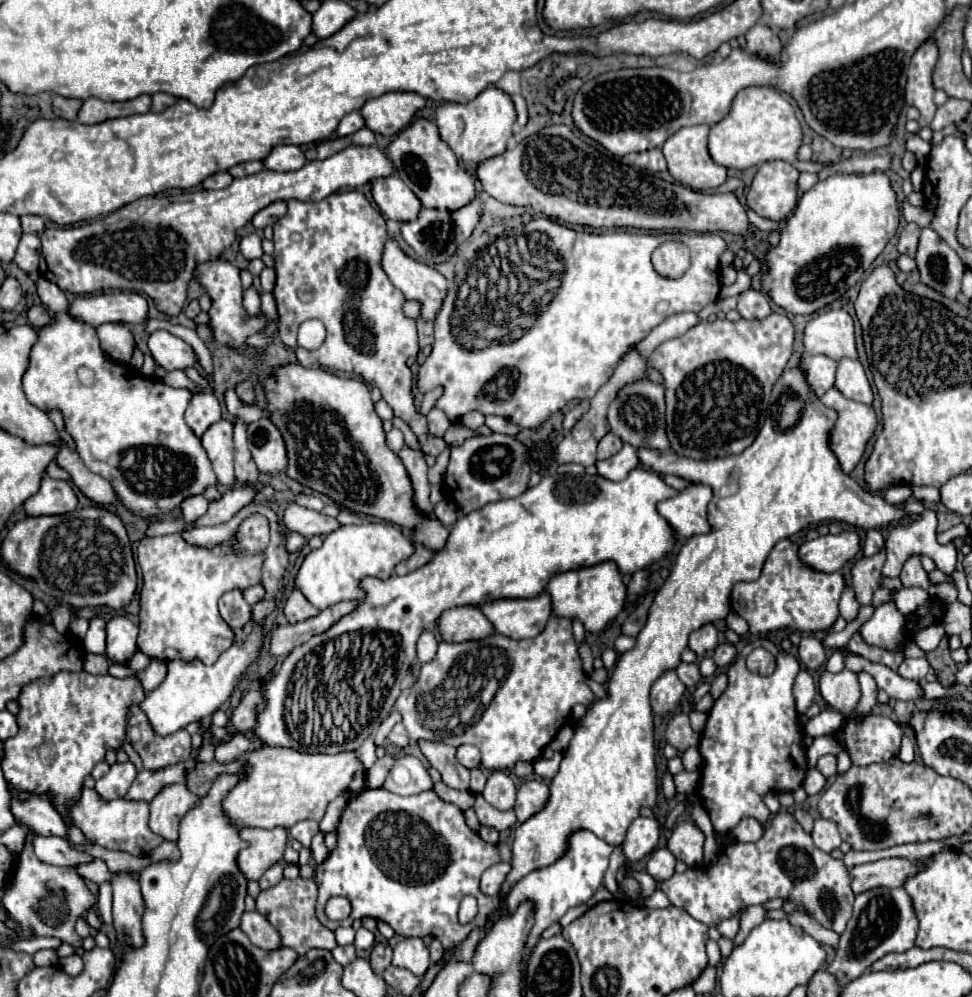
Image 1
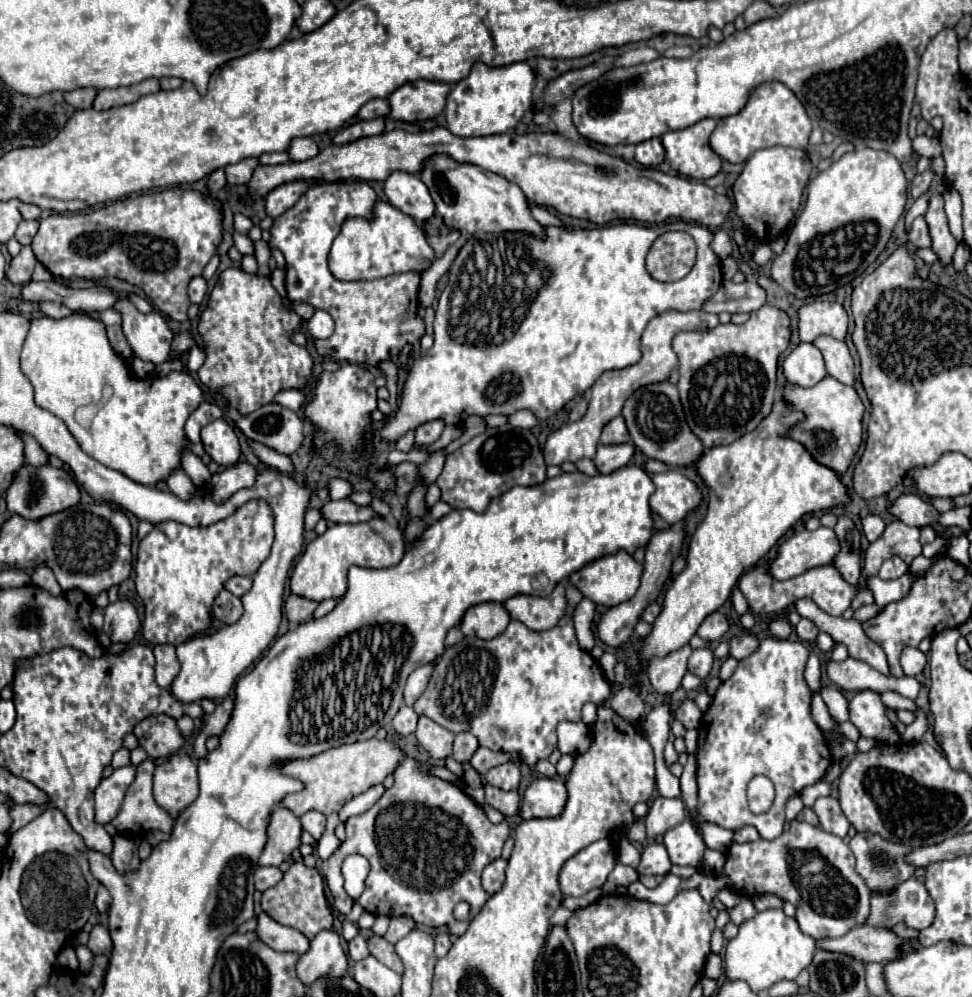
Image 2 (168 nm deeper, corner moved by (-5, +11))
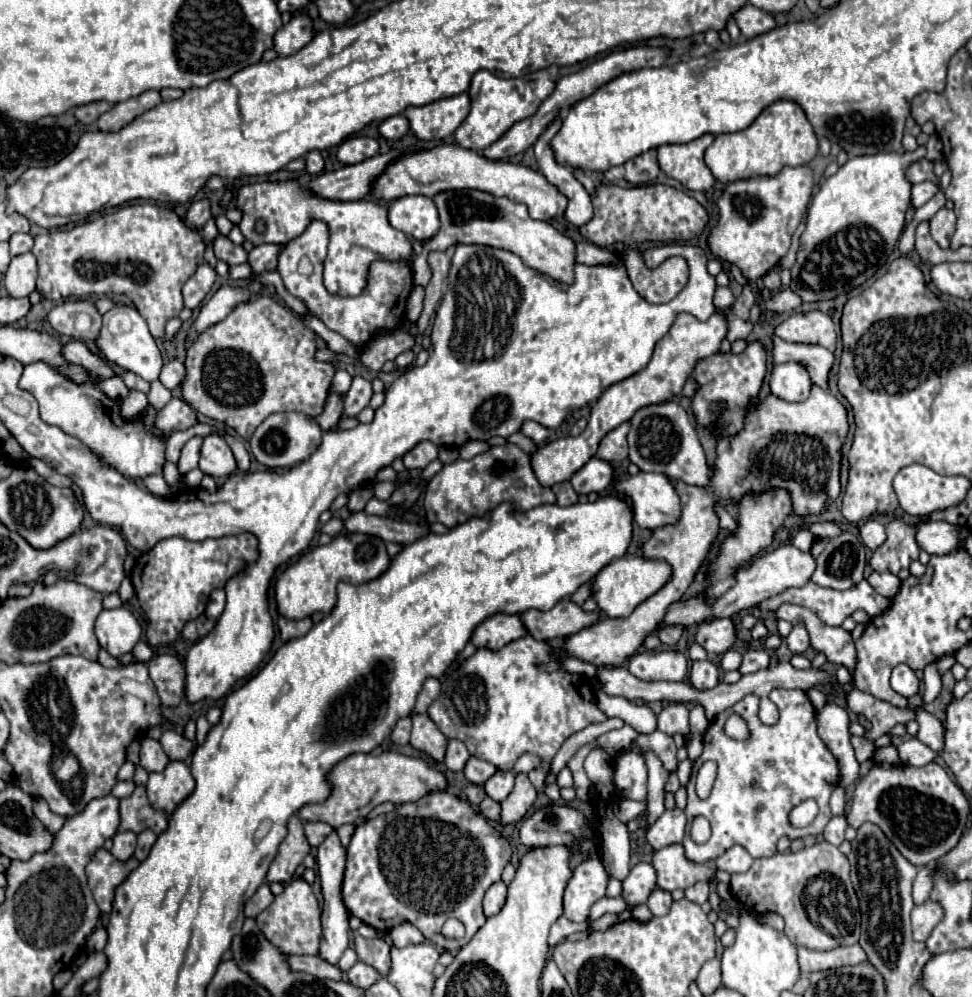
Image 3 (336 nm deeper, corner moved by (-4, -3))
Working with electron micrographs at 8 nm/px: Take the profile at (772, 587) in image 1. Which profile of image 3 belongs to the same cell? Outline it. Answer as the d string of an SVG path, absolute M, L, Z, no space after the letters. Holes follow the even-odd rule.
M861 580L857 586L853 586L853 588L849 588L849 590L833 590L833 588L823 588L823 586L815 584L815 582L807 582L807 584L801 586L801 588L787 588L785 592L781 592L781 594L777 594L777 596L771 596L769 600L761 602L757 608L759 608L759 610L767 610L767 612L775 612L775 610L777 610L781 604L785 604L785 602L789 602L789 604L799 604L799 606L805 606L805 608L813 610L813 612L821 618L823 624L833 626L833 628L841 626L843 620L845 620L847 616L851 616L855 610L859 610L859 608L865 610L871 618L879 616L881 612L885 612L885 610L889 608L889 598L877 594L877 592L869 586L867 580Z

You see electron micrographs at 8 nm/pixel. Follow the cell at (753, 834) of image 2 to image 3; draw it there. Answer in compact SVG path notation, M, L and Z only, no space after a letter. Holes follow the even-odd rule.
M741 846L729 848L723 856L719 856L715 860L717 870L725 870L727 874L743 874L743 872L747 872L751 868L751 864L753 864L751 854Z

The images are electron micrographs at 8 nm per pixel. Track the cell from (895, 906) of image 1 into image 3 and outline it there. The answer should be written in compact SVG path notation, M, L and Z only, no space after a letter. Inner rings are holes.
M927 900L921 906L915 906L911 912L911 924L913 924L913 940L917 942L925 942L929 938L929 934L933 932L933 928L943 920L945 912L941 908L941 904Z

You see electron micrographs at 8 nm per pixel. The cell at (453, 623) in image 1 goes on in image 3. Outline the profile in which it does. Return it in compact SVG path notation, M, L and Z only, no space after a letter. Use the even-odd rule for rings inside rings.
M495 614L477 626L471 642L477 648L499 650L505 644L519 640L521 636L527 636L527 630L521 624L519 614Z

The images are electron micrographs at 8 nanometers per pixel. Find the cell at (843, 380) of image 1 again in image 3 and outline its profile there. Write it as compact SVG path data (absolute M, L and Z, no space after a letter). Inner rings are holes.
M771 336L773 340L773 364L783 362L799 362L807 368L811 382L815 382L819 388L827 390L827 374L833 366L833 352L821 346L813 344L789 344L777 336Z

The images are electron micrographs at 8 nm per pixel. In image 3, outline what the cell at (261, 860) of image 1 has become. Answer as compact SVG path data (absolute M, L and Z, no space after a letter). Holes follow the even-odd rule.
M295 814L289 820L289 834L281 842L279 854L277 854L277 858L273 860L273 864L271 864L269 872L267 872L267 882L287 884L293 878L297 866L309 854L309 850L311 850L309 842L305 840L305 834L303 834L303 822Z

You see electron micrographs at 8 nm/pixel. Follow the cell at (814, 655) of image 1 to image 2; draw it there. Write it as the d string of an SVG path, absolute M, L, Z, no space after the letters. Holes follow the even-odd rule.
M802 618L800 624L796 626L796 634L802 642L816 642L818 636L818 628L814 626L814 622L810 622L808 618Z

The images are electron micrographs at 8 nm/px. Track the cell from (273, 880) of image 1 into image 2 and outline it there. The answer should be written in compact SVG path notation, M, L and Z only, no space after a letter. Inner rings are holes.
M260 866L254 872L254 880L256 880L256 890L264 892L266 888L270 888L282 880L282 870L278 866Z

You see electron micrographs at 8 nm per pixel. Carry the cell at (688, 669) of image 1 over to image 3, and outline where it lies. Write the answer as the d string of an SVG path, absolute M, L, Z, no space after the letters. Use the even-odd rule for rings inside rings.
M697 660L691 664L691 684L697 690L709 690L719 684L717 666L709 660Z

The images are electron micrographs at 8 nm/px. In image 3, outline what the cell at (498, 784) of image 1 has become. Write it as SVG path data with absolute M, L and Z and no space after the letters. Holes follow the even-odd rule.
M499 770L485 782L485 792L493 800L503 802L509 796L509 792L513 790L513 782L515 782L515 774L513 772L501 772Z

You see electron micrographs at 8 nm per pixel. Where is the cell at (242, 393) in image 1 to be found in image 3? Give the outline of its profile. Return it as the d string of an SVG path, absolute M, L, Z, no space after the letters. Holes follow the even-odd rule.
M259 296L255 300L239 304L225 320L205 330L195 344L187 350L185 378L181 382L181 398L197 412L231 426L241 438L249 440L255 428L275 412L303 412L317 416L323 412L329 396L335 366L315 360L317 344L315 332L303 324L303 318L293 310L281 306L273 298Z

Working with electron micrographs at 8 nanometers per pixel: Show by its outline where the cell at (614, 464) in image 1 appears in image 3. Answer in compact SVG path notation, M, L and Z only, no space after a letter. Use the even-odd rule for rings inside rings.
M591 458L583 468L579 468L571 476L571 486L577 494L589 494L589 492L603 492L613 482L613 468L609 462Z

